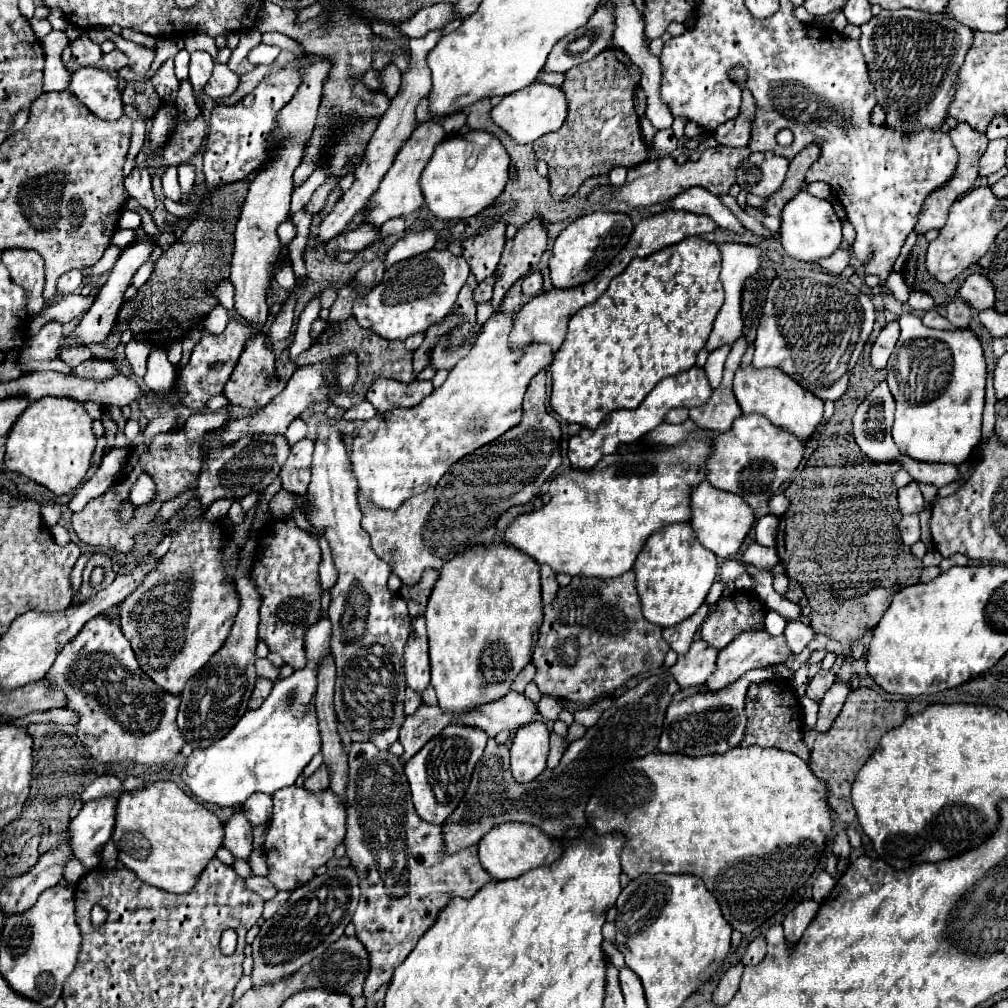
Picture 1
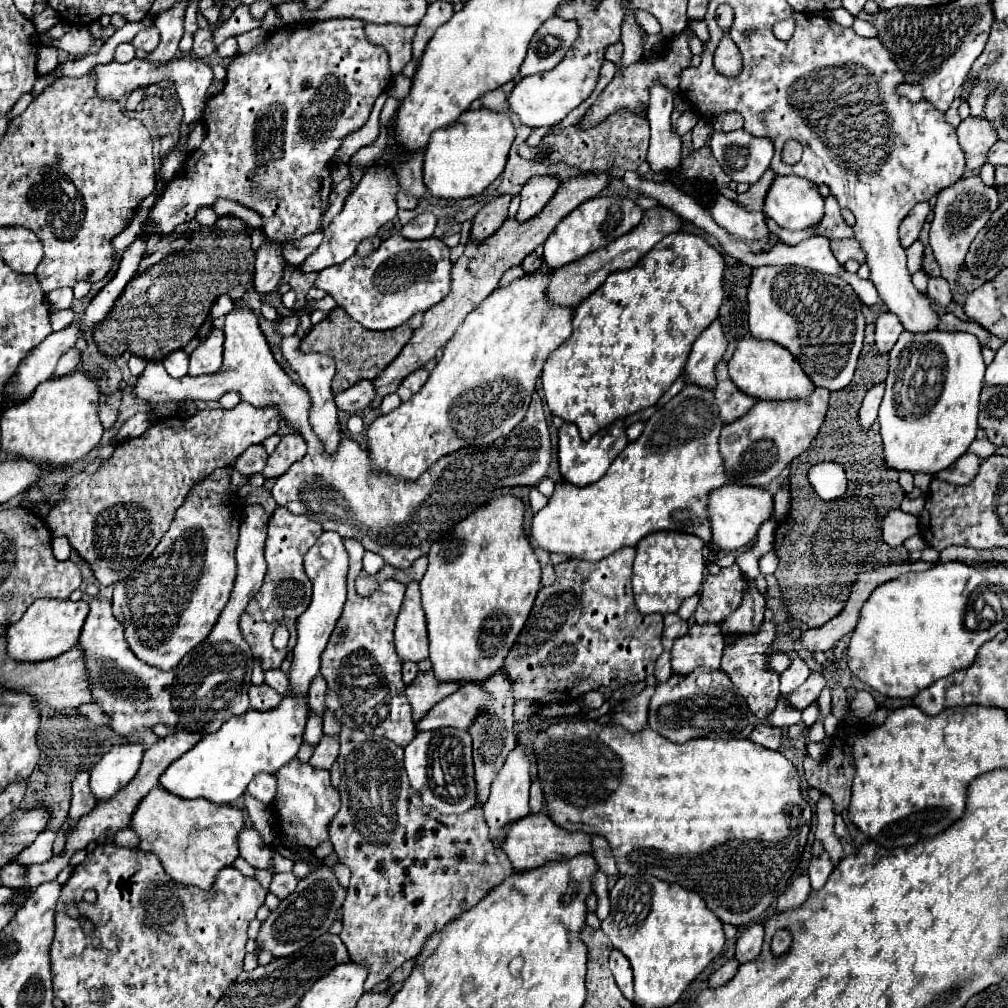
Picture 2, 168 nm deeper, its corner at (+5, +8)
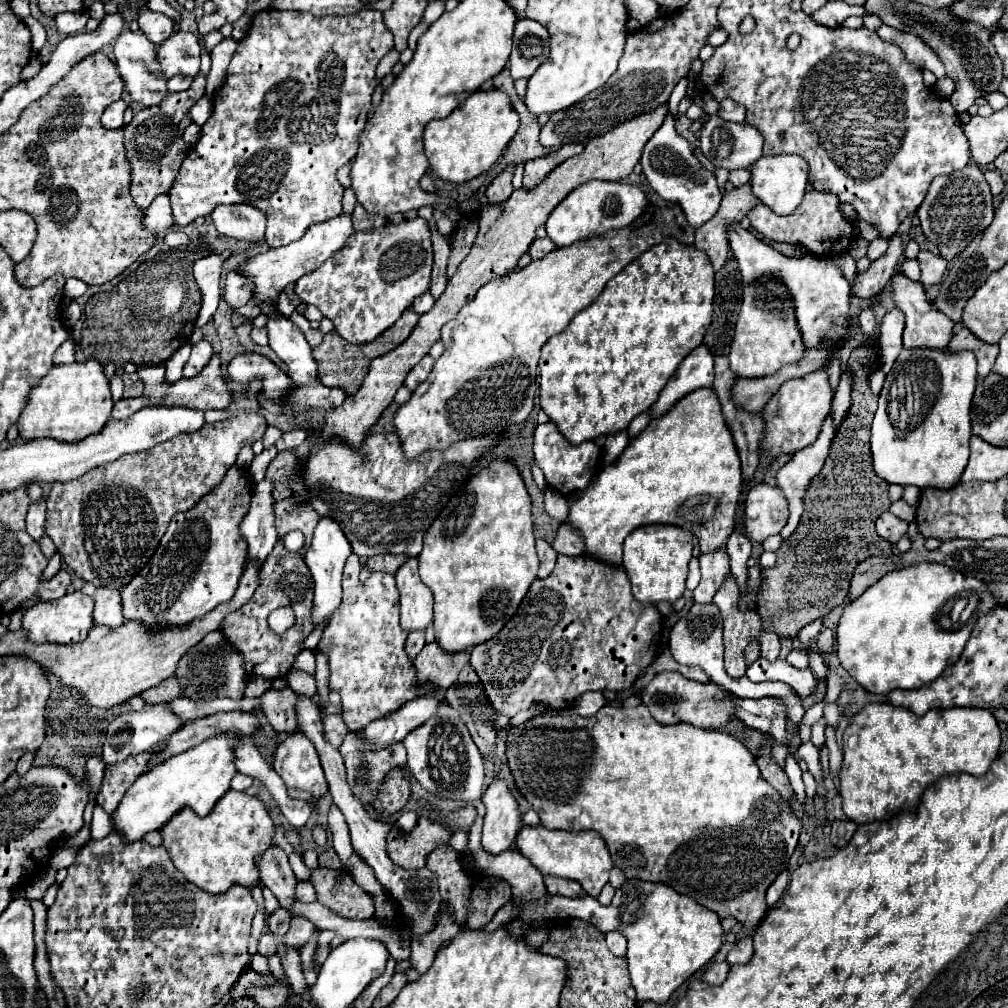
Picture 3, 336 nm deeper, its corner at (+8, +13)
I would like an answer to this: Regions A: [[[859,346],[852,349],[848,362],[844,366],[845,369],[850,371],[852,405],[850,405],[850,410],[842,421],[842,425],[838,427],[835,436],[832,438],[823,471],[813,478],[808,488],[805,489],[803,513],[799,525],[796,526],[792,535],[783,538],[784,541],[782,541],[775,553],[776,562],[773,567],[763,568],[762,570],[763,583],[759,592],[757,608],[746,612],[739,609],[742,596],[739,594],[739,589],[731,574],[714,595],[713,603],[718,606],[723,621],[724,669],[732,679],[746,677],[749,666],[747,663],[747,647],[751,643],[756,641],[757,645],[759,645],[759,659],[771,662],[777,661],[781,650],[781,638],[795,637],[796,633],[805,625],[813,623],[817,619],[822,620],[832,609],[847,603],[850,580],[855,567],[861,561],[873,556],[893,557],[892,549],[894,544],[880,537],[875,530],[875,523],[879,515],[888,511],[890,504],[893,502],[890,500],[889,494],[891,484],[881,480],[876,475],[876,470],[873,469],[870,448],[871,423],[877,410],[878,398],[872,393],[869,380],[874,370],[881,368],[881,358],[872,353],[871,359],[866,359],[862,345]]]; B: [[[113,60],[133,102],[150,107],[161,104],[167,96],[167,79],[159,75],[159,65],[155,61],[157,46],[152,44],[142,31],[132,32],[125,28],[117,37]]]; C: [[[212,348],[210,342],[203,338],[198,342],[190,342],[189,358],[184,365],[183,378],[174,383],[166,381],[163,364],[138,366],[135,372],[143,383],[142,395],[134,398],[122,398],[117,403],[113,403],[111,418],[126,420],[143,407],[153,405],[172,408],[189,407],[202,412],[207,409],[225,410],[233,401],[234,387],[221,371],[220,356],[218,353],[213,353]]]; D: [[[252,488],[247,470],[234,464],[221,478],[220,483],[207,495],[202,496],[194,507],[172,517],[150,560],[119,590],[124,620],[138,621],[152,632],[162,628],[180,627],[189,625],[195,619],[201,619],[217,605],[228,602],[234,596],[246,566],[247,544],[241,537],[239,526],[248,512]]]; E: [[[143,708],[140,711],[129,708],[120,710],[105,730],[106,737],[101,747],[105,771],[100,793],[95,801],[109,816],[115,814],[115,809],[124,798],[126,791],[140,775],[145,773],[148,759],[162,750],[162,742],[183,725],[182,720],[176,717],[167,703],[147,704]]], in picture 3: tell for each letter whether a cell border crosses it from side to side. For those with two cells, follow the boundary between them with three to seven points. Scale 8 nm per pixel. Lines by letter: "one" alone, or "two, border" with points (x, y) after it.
A: two, border (756, 609), (761, 626), (781, 637)
B: one
C: two, border (212, 352), (207, 363), (195, 376), (183, 378)
D: one
E: two, border (161, 743), (157, 742), (149, 749), (137, 755), (128, 756), (116, 764), (105, 767)

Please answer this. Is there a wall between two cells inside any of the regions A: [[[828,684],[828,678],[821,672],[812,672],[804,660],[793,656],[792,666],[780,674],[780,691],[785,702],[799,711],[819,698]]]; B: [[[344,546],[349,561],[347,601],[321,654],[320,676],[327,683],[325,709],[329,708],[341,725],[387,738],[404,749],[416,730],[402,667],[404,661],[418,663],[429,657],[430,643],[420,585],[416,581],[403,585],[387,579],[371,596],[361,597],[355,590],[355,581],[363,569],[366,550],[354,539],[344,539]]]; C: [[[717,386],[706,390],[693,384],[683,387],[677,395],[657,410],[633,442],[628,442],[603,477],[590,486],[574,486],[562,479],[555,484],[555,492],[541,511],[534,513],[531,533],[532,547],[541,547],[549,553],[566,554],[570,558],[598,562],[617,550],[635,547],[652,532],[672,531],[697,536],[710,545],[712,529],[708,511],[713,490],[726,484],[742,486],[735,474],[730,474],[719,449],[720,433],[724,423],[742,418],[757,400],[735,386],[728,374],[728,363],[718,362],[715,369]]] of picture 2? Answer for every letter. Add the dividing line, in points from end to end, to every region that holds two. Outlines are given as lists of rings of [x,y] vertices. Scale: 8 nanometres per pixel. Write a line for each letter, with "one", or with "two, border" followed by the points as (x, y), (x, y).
A: two, border (812, 673), (797, 687), (782, 695)
B: two, border (406, 585), (393, 629), (395, 651), (404, 660)
C: two, border (712, 390), (718, 407), (723, 423)

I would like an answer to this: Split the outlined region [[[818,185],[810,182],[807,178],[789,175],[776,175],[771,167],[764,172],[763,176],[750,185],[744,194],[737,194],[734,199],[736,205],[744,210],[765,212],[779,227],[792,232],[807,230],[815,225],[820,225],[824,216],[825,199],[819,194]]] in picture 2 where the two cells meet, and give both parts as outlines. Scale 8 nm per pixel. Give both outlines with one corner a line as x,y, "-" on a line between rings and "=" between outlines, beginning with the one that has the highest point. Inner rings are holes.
771,167
766,170
755,184
750,185
747,192
744,194
737,194
737,197
734,199
736,205
741,206
744,210
763,211
764,198
766,198
768,186
773,182
775,175
=
795,174
775,175
773,182
768,186
762,212
765,212
765,215
775,221
779,227
792,232
820,225
824,216
825,199
821,197
817,189
817,184
801,176

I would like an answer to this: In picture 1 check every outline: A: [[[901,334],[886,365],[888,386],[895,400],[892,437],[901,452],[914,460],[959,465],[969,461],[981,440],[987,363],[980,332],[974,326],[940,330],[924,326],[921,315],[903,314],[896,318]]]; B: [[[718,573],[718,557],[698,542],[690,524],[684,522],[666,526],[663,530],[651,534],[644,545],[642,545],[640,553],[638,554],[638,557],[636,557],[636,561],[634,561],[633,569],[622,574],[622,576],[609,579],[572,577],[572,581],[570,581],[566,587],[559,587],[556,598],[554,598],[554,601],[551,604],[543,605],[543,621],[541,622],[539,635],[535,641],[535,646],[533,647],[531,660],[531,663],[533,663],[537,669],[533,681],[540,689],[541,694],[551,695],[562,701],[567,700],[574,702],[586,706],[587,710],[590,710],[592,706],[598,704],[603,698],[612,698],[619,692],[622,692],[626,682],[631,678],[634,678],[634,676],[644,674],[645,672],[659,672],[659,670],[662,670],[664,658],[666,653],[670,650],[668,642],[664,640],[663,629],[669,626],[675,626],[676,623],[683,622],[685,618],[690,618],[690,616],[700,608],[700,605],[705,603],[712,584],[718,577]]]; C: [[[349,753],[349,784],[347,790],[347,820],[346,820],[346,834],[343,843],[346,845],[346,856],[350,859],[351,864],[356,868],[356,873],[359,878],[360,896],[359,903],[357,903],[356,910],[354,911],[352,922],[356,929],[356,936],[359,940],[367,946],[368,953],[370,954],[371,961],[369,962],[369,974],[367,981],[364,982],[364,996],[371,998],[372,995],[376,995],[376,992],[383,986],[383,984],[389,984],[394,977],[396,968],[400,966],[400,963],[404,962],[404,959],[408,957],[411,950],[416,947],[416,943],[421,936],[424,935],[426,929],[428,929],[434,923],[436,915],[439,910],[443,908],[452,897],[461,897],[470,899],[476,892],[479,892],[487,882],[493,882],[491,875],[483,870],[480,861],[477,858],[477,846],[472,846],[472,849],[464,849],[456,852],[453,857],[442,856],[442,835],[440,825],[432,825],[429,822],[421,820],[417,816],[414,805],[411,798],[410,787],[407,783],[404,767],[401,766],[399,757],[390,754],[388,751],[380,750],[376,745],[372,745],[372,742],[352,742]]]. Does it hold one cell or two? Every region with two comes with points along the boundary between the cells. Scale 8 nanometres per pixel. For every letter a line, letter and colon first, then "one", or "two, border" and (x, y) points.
A: one
B: two, border (633, 569), (635, 589), (641, 603), (642, 613), (649, 621), (656, 623), (662, 629)
C: one

